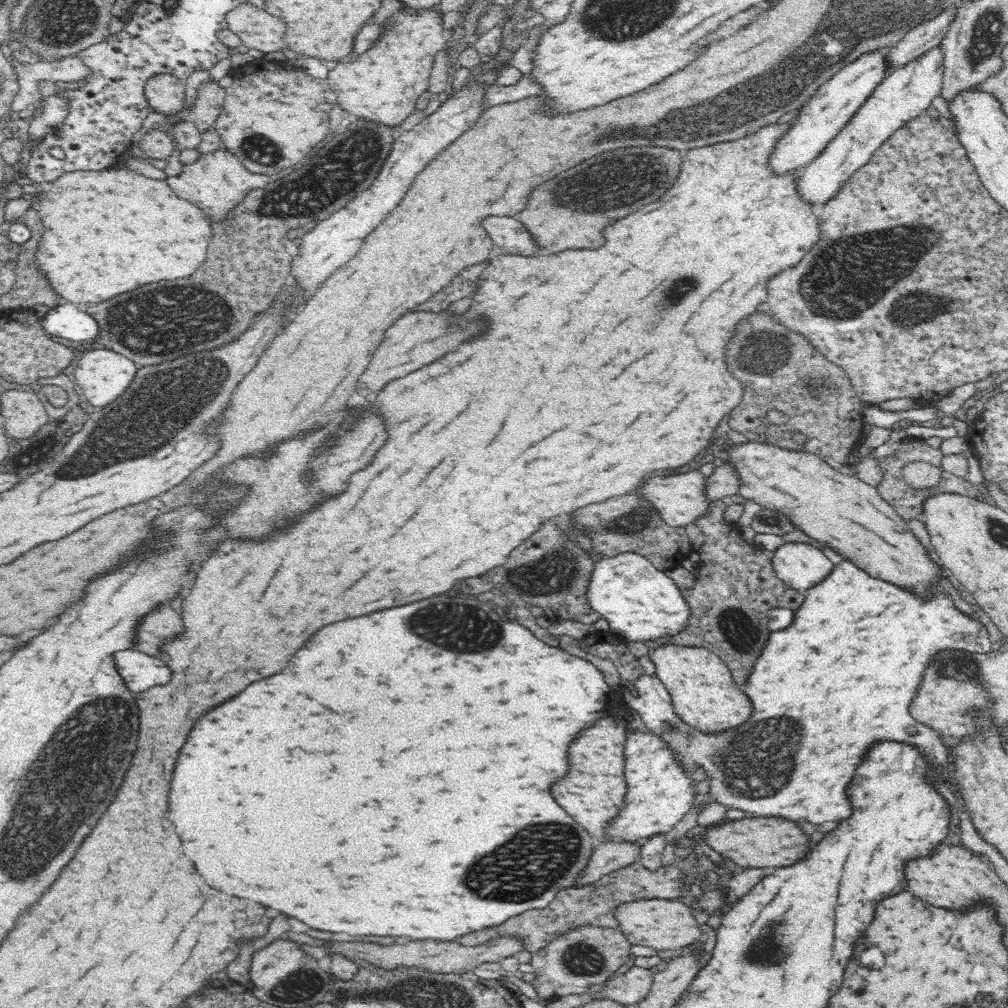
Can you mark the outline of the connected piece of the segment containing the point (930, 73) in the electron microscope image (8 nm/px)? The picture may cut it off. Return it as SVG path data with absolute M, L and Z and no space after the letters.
M940 46L931 48L918 58L890 71L889 76L872 92L852 120L799 172L800 192L816 204L817 209L832 198L844 181L864 166L892 134L913 118L925 114L932 106L932 100L938 98L943 86L944 51Z

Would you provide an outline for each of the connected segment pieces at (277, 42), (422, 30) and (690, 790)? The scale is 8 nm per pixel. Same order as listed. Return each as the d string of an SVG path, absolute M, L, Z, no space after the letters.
M252 2L240 3L234 10L226 13L228 29L240 37L243 49L256 49L263 53L276 52L280 46L284 46L284 32L286 24L280 18L274 18L265 8L256 6Z
M438 7L418 9L416 14L400 11L386 23L393 25L374 48L360 54L354 62L336 64L326 80L336 94L336 102L350 116L397 131L415 112L420 95L428 90L434 55L445 46L448 36Z
M636 730L627 736L625 744L627 756L628 795L620 817L611 825L611 838L635 841L648 839L656 834L670 832L692 808L698 796L698 784L679 761L679 756L662 735L652 730Z

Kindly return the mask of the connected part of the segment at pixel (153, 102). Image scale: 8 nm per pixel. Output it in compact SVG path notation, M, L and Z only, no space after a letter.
M168 73L149 78L144 96L150 108L162 116L174 116L188 104L185 81Z

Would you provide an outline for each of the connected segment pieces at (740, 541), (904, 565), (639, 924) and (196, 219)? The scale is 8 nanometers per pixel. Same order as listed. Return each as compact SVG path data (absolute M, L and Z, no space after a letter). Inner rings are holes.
M716 499L712 501L710 514L695 523L704 531L705 541L714 544L718 550L698 551L701 562L693 572L696 583L692 588L683 590L684 598L692 609L688 630L672 636L670 642L684 648L696 646L712 651L724 659L735 681L744 686L771 634L768 614L776 608L798 610L805 594L779 580L771 564L772 553L747 543L736 524L726 520L726 508L728 506L722 499ZM690 632L694 632L694 636Z
M752 441L736 444L727 448L726 454L730 455L729 462L734 463L736 469L740 471L742 484L738 492L742 497L760 504L763 508L788 515L796 528L812 535L817 542L834 547L844 559L854 561L860 569L865 570L872 577L884 579L901 587L914 586L918 591L928 582L927 590L932 580L936 580L938 568L924 554L925 547L916 540L915 536L912 536L911 529L906 528L907 521L882 498L877 487L870 486L855 476L840 473L814 454L792 452L771 444Z
M656 898L640 902L628 902L618 906L616 919L620 930L626 935L630 944L650 946L654 950L669 950L671 954L678 953L680 948L693 945L702 937L702 929L696 920L693 909L686 903L676 899Z
M128 167L80 172L59 176L35 205L46 228L36 260L62 298L70 302L104 302L146 284L188 278L206 260L215 220L196 203L178 198L166 179L146 178Z

